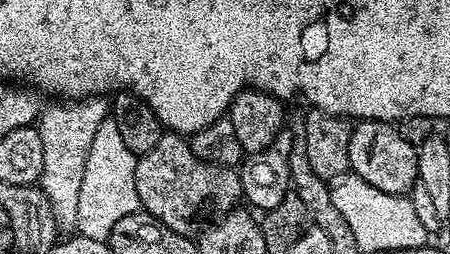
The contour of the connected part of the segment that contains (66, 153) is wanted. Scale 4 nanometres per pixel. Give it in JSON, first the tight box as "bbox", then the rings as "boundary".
{"bbox":[38,98,110,232],"boundary":[[[107,98],[74,99],[56,101],[53,107],[45,106],[38,120],[38,130],[42,137],[42,173],[38,186],[50,201],[56,218],[56,226],[61,232],[76,231],[78,221],[78,189],[82,189],[82,173],[86,169],[86,153],[90,153],[90,144],[98,125],[109,118],[110,103]]]}

